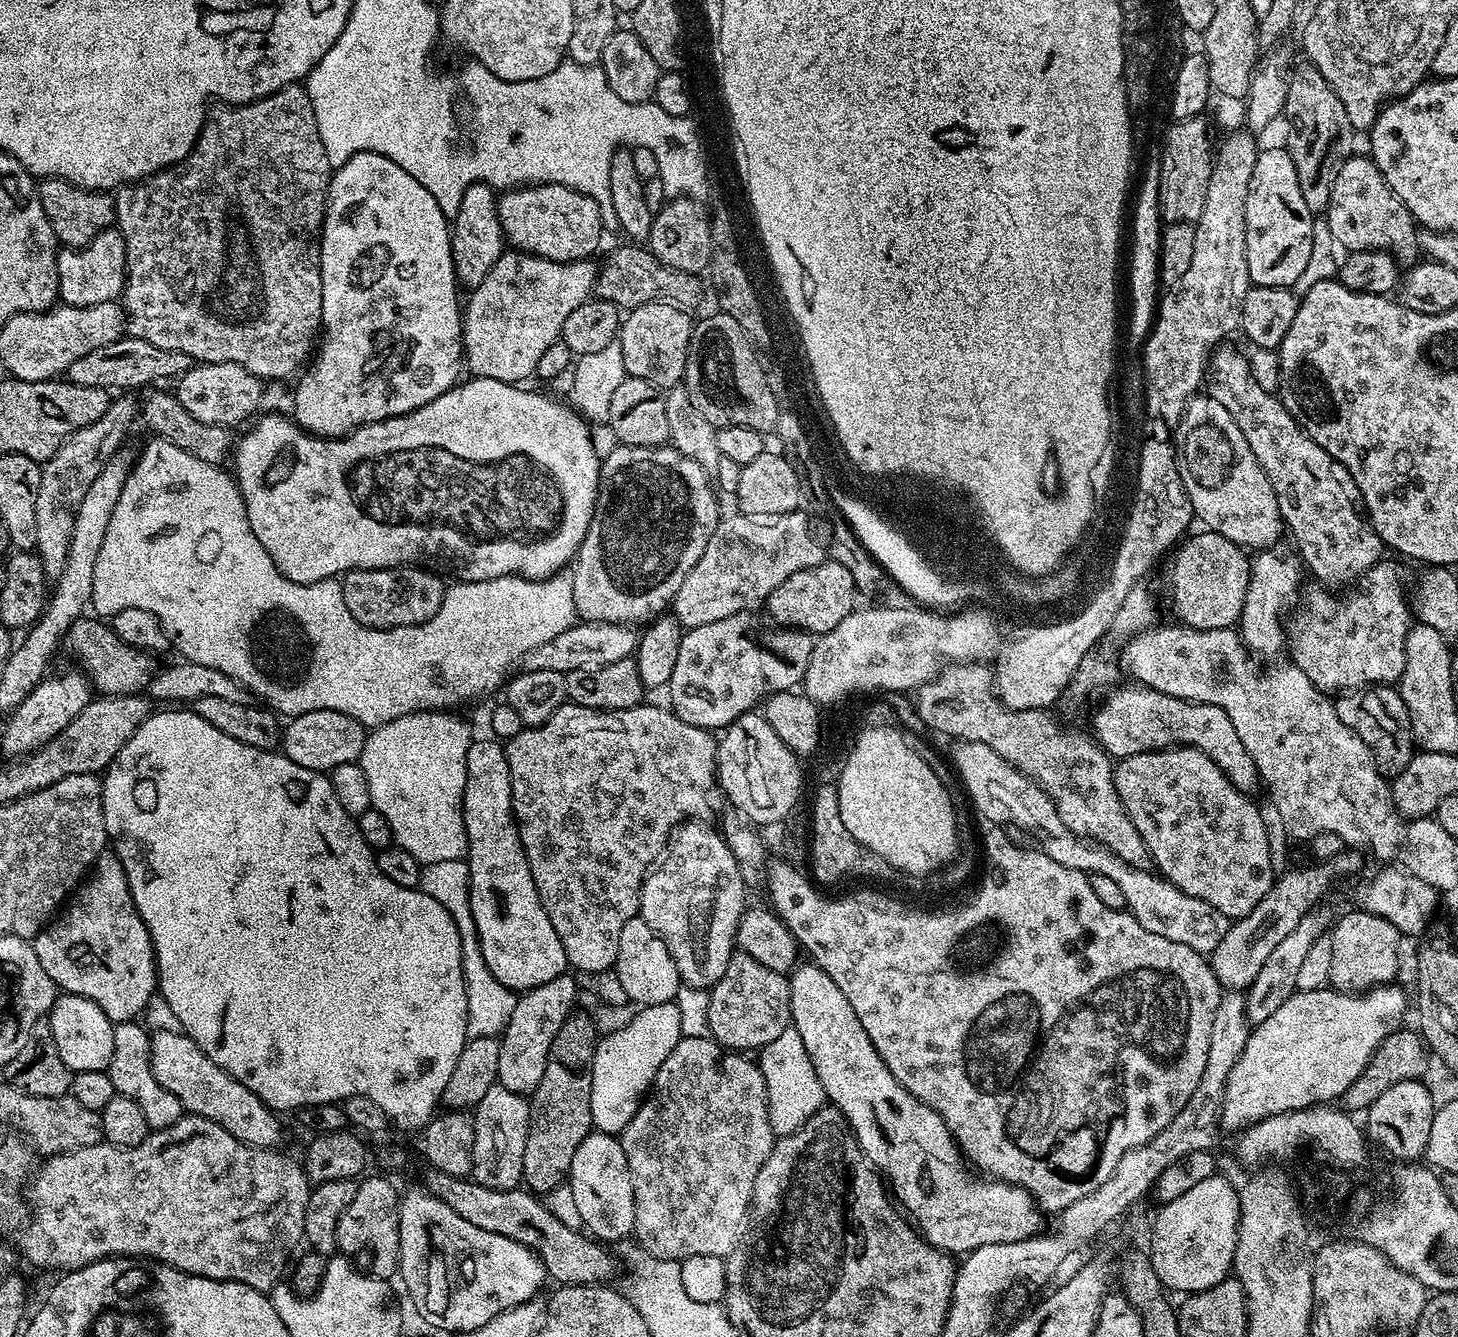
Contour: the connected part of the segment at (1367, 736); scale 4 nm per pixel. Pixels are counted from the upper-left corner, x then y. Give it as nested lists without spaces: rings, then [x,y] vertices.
[[[1374,684],[1366,688],[1349,690],[1337,695],[1334,703],[1338,718],[1342,718],[1342,722],[1350,726],[1350,730],[1354,730],[1354,734],[1358,734],[1362,742],[1366,742],[1366,746],[1376,759],[1377,770],[1385,778],[1394,778],[1402,774],[1402,770],[1406,770],[1410,758],[1414,755],[1414,741],[1406,702],[1402,702],[1395,687]]]

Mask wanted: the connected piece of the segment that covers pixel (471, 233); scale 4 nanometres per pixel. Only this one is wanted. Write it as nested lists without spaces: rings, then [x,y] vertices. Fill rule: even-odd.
[[[471,184],[462,194],[456,219],[451,221],[452,265],[456,271],[456,283],[461,289],[476,288],[490,274],[490,266],[506,251],[504,231],[500,225],[497,193],[488,184]]]

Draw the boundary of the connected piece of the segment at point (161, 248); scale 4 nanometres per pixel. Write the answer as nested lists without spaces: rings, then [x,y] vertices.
[[[287,84],[282,90],[264,96],[261,100],[253,100],[251,104],[213,107],[205,119],[199,138],[196,139],[196,145],[186,158],[146,177],[145,180],[137,180],[134,184],[115,189],[115,227],[119,228],[126,242],[128,263],[122,293],[127,335],[150,342],[162,350],[186,354],[194,362],[234,362],[250,370],[250,374],[259,376],[264,382],[284,382],[289,379],[287,376],[291,372],[299,373],[313,355],[322,332],[320,234],[324,227],[328,184],[332,180],[333,171],[326,158],[326,146],[322,146],[322,134],[318,134],[318,118],[314,116],[314,106],[308,97],[307,87]]]

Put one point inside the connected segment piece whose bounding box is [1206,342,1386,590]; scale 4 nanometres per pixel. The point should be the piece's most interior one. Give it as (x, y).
(1320, 504)

